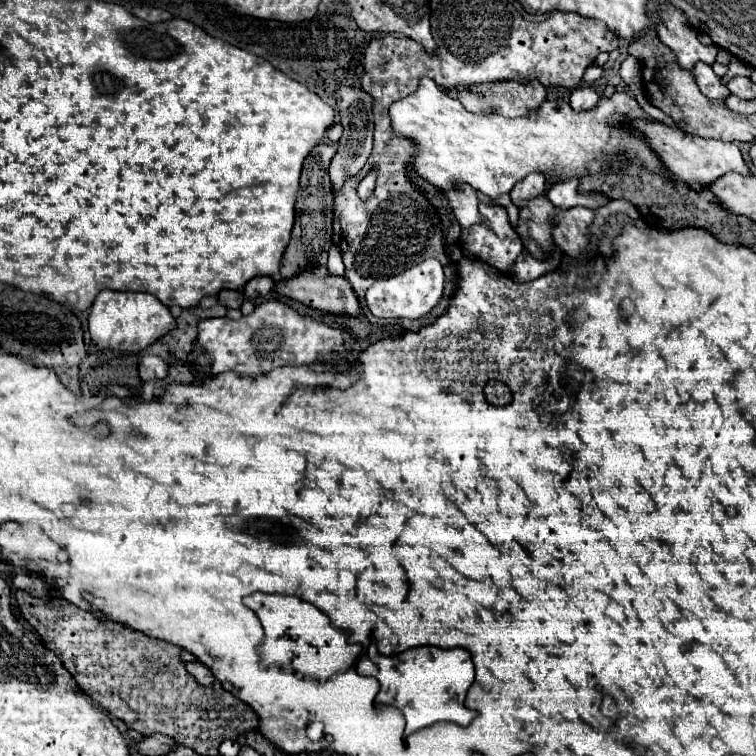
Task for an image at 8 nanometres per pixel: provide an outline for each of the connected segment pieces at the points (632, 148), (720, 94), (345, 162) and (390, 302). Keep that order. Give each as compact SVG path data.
M428 77L420 81L420 87L412 95L390 107L394 133L412 137L418 147L418 157L412 165L420 177L442 191L454 189L456 185L470 185L490 199L510 193L510 189L530 173L542 173L554 183L558 179L570 181L590 173L614 171L614 155L626 155L628 161L638 161L646 171L668 173L638 129L626 123L610 125L610 117L614 115L650 119L628 93L614 93L610 99L602 97L594 109L582 113L576 113L564 101L546 101L530 117L506 119L502 115L474 115Z
M698 63L692 69L692 75L700 87L700 91L710 99L710 101L726 101L726 97L730 95L730 89L722 83L722 79L712 71L710 65L706 63Z
M338 87L334 91L334 99L338 103L338 113L340 113L340 123L344 127L344 135L338 141L338 151L330 163L330 181L332 181L332 189L340 189L344 179L348 175L358 173L370 151L372 151L372 131L374 131L374 117L372 117L372 105L374 105L374 97L370 97L370 93L356 89L356 87Z
M426 259L392 279L376 281L366 291L366 303L374 317L420 319L426 317L428 311L432 311L438 305L438 301L442 299L442 291L444 291L442 265L438 259Z

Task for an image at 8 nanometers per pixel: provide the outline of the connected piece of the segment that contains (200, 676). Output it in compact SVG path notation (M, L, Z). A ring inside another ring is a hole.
M200 661L186 663L186 669L188 669L188 673L190 673L200 685L210 685L210 683L214 683L214 675L212 675L212 671L210 671L206 665L202 665Z

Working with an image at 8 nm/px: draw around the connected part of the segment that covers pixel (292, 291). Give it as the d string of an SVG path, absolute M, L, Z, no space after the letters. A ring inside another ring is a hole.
M324 267L304 271L298 277L276 285L280 295L286 295L306 307L332 315L360 315L358 299L346 277L332 277Z

